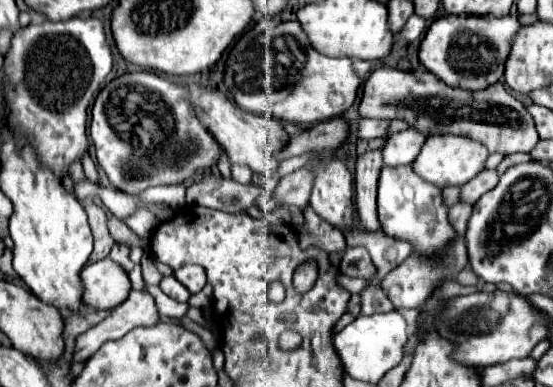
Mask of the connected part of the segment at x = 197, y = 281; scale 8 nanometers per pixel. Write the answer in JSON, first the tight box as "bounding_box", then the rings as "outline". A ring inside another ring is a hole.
{"bounding_box":[175,265,207,293],"outline":[[[185,265],[175,271],[175,277],[189,289],[189,293],[199,293],[207,283],[205,269],[201,265]]]}

